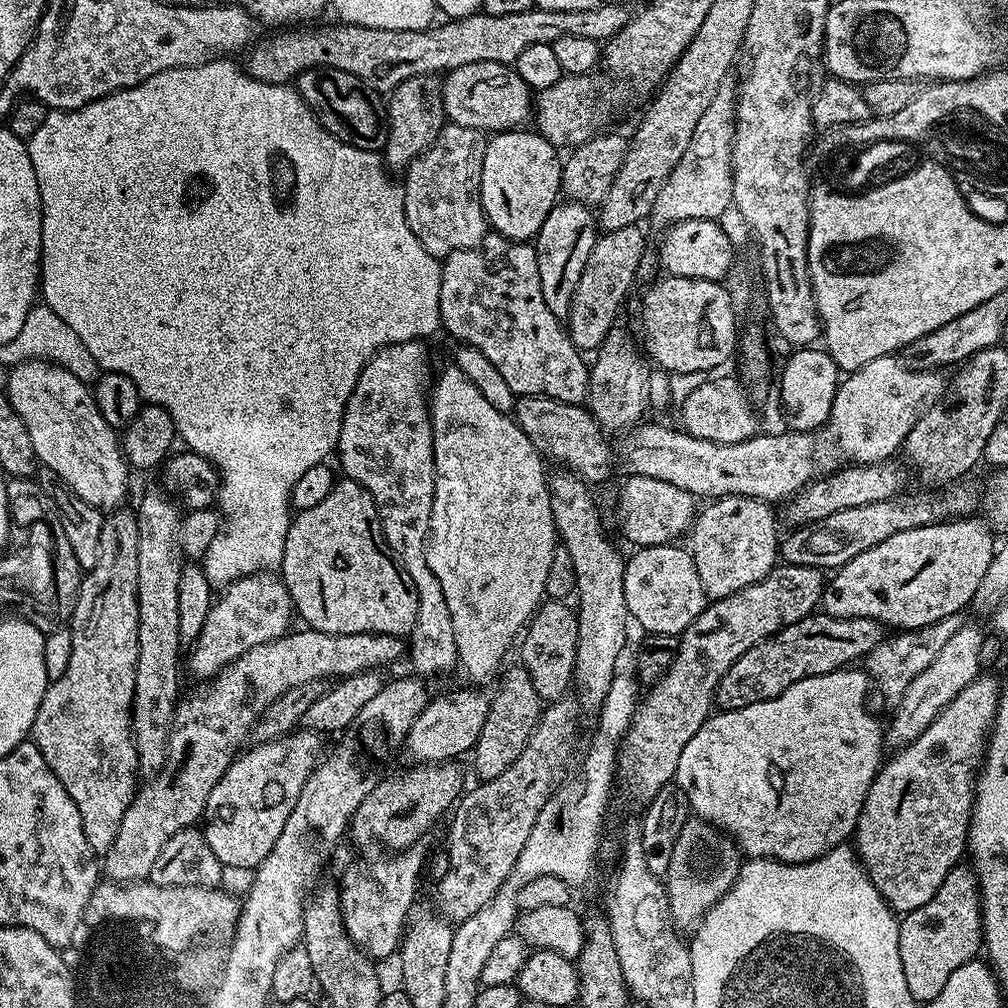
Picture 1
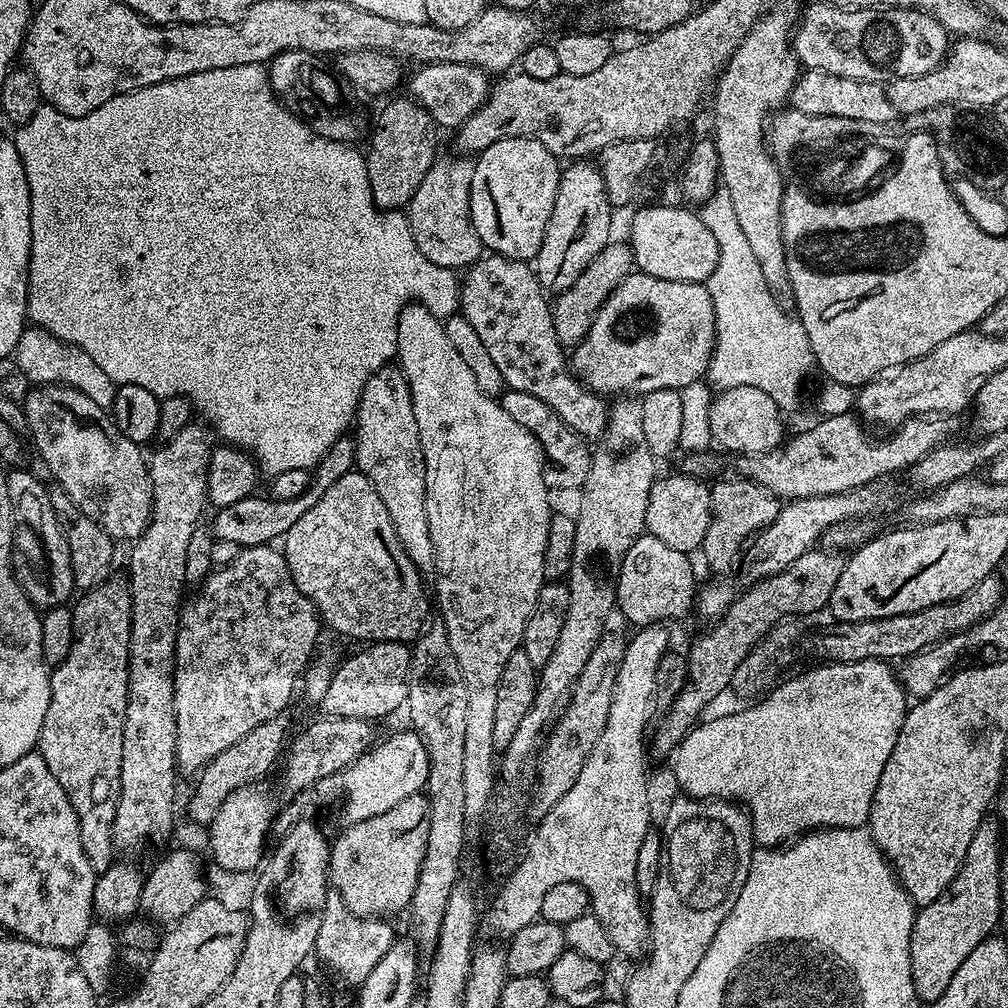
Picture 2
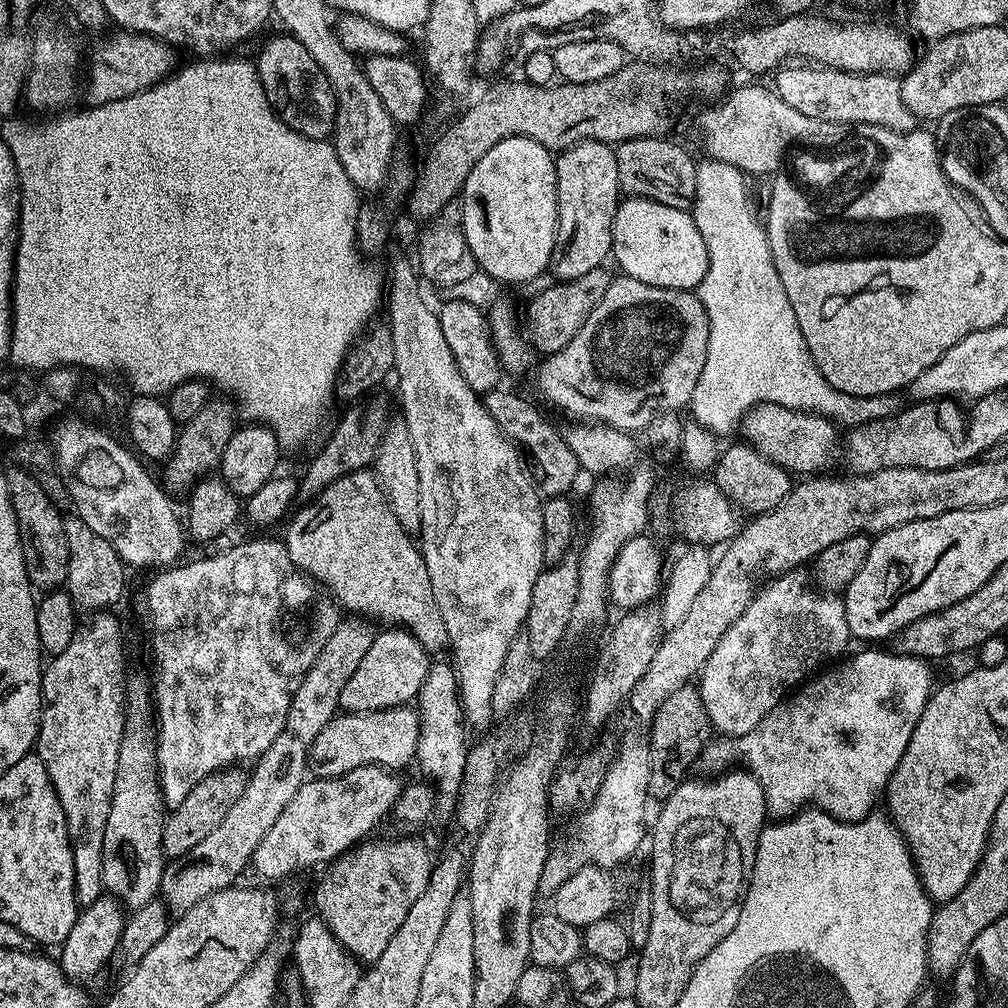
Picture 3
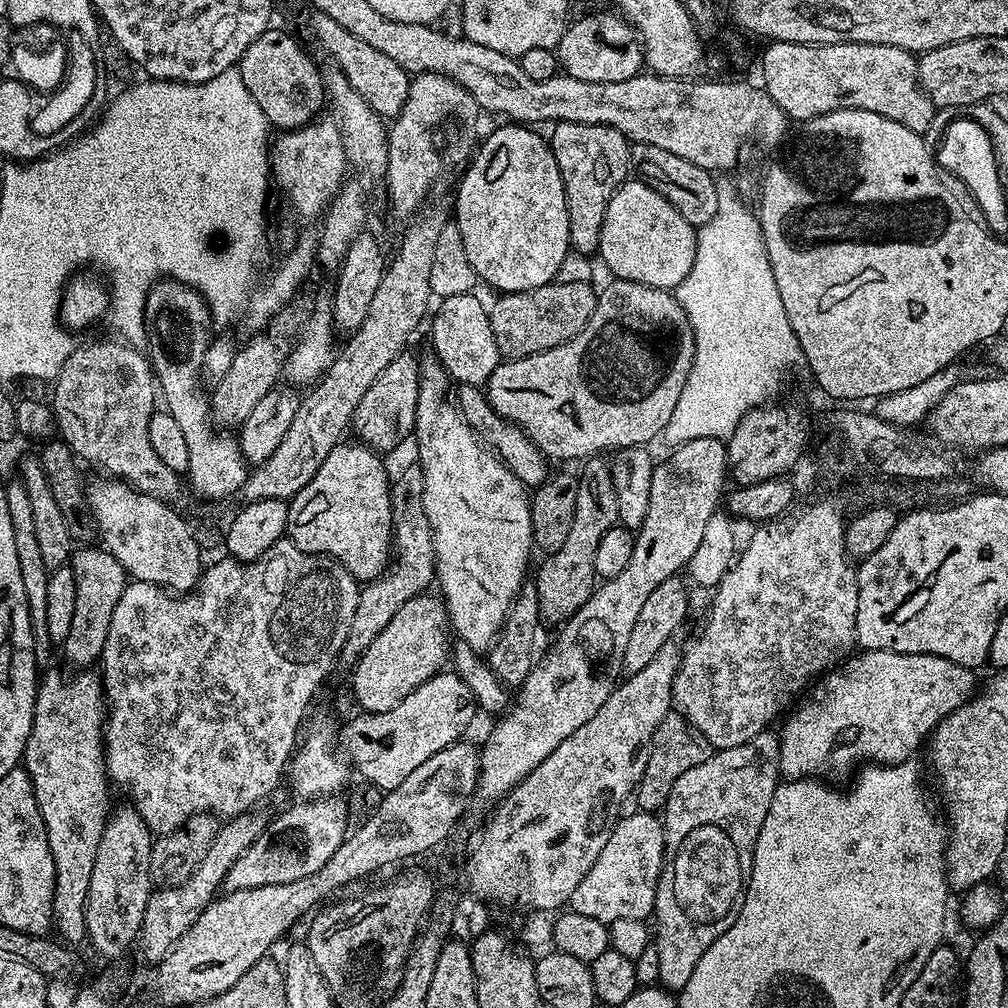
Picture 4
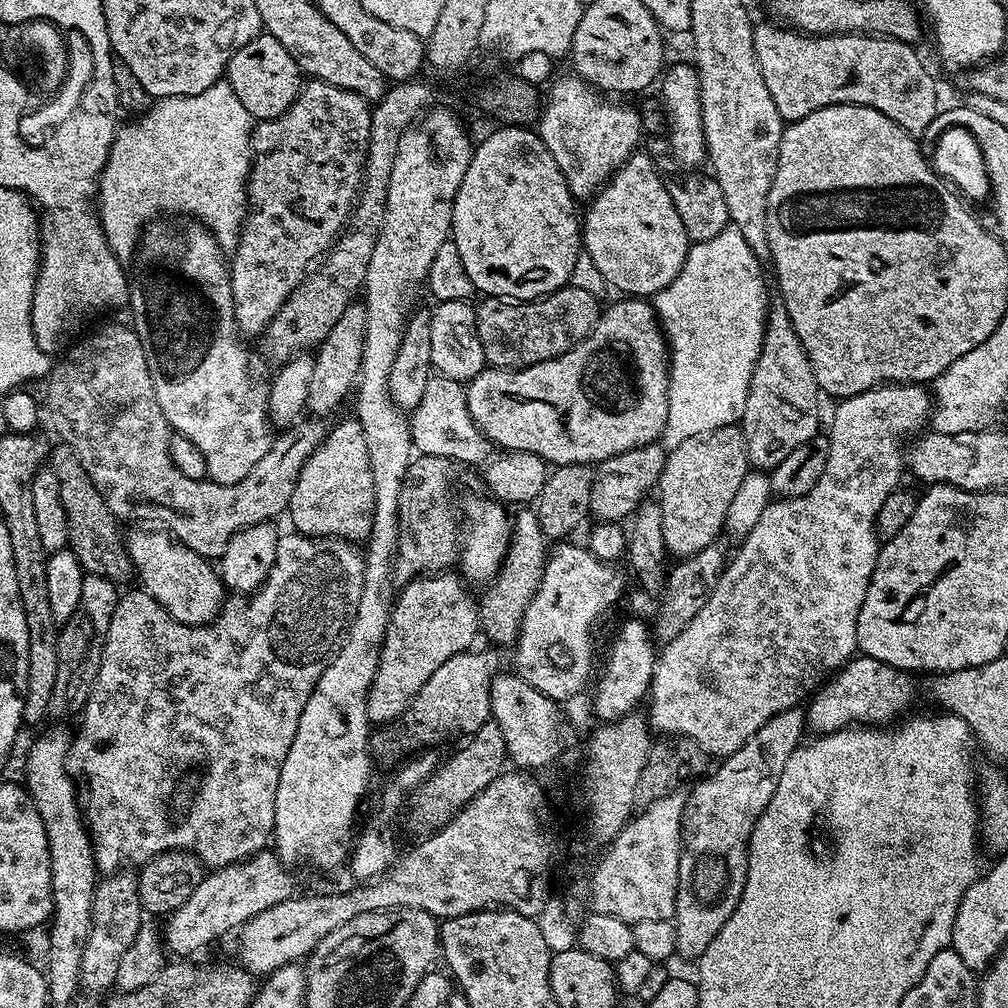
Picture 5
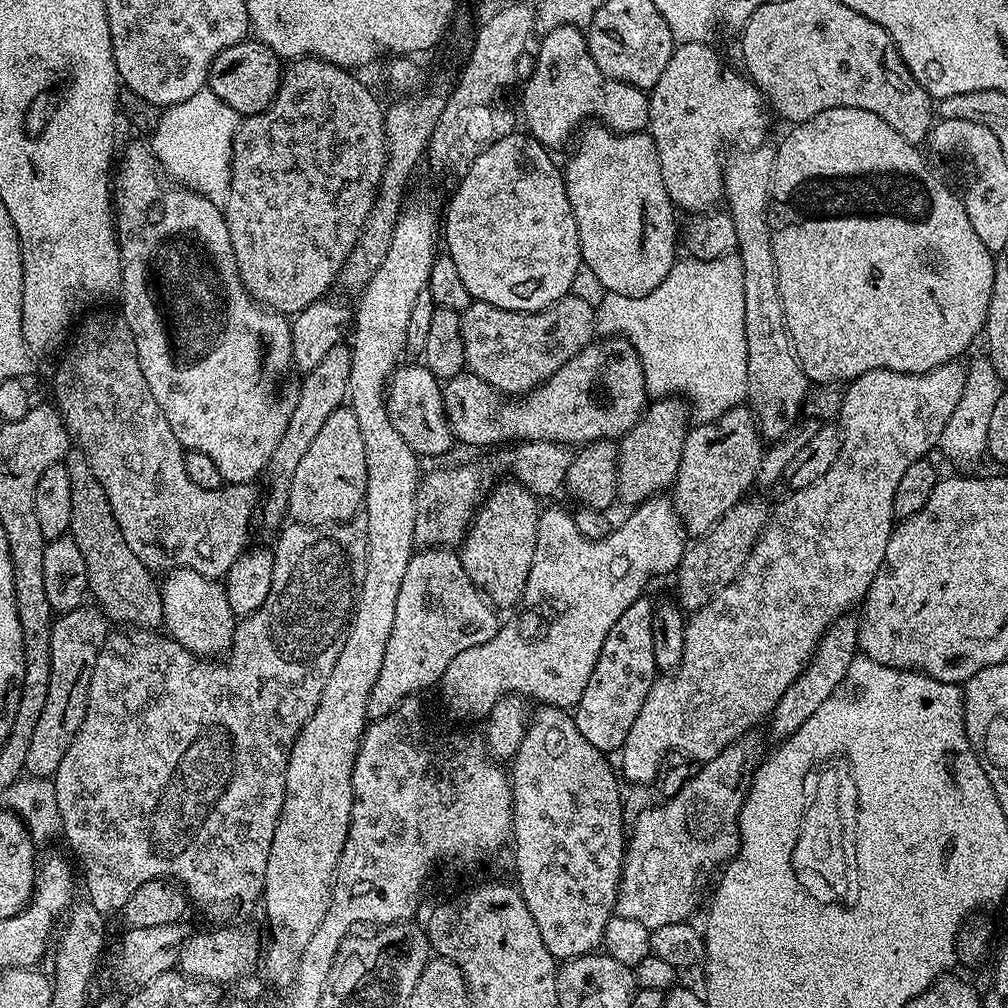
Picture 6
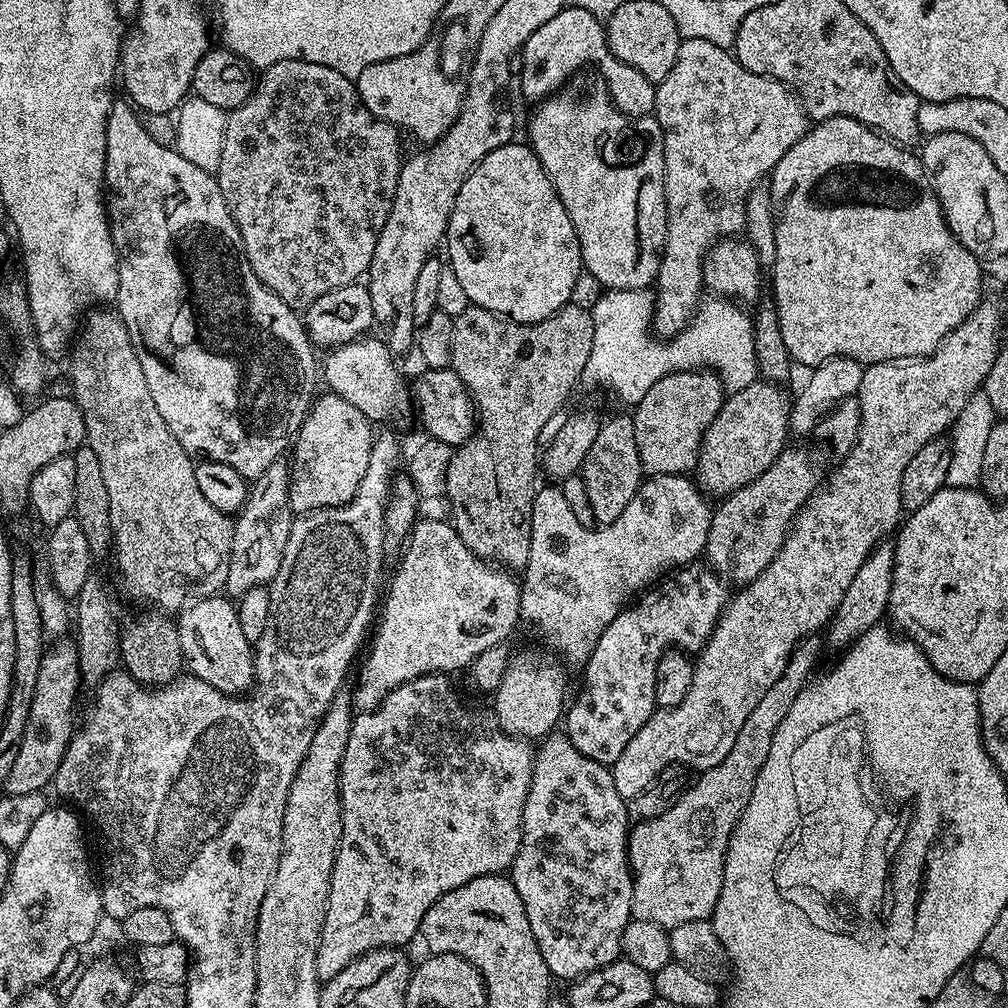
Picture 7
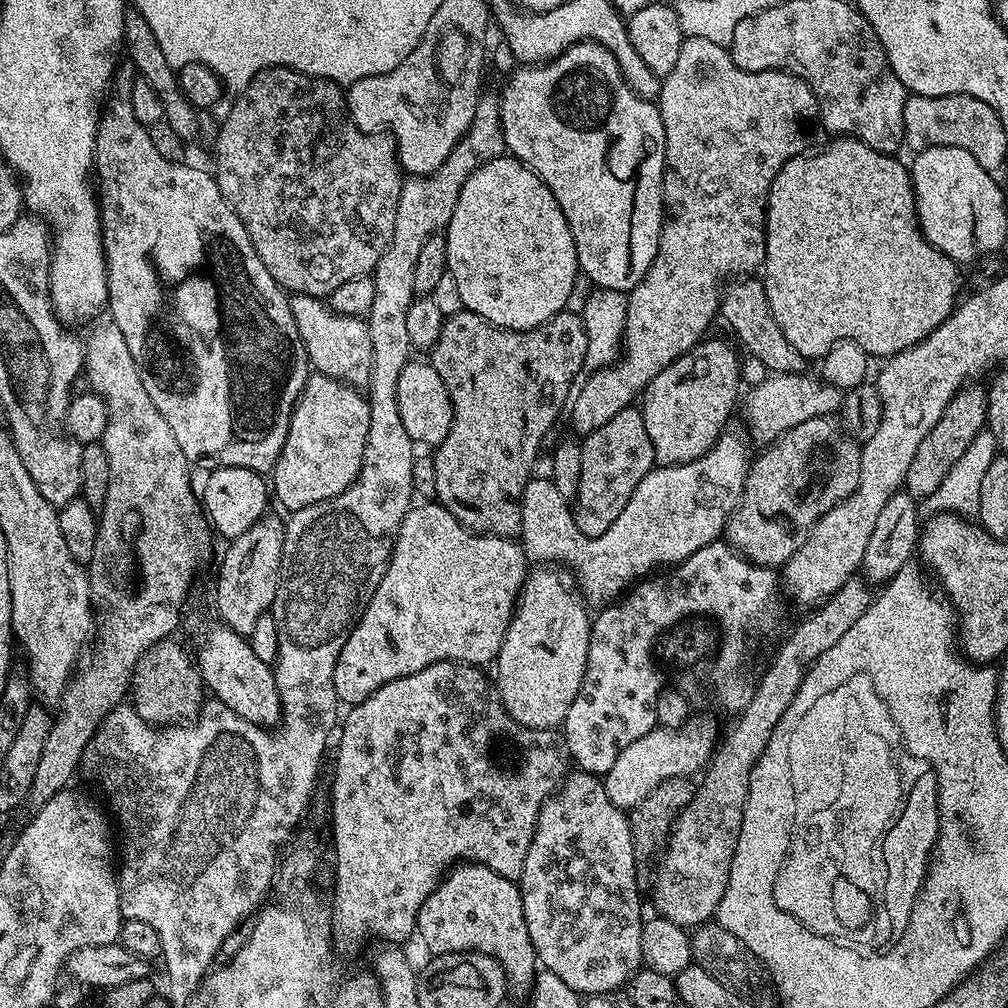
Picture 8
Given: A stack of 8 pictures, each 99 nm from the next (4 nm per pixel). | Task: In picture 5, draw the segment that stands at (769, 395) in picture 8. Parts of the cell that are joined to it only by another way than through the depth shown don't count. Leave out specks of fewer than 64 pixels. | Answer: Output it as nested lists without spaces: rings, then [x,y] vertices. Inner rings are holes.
[[[736,424],[722,426],[718,430],[706,430],[706,434],[694,434],[694,438],[686,438],[682,446],[671,449],[664,457],[664,469],[658,485],[658,503],[662,514],[662,538],[665,549],[676,558],[693,556],[711,544],[717,543],[718,537],[724,532],[726,510],[730,510],[730,502],[738,486],[742,486],[742,478],[750,470],[748,451],[744,434]]]

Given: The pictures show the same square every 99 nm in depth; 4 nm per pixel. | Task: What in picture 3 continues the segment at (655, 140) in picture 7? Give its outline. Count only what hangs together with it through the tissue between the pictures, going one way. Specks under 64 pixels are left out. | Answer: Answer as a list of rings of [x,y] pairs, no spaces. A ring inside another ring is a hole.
[[[644,196],[621,199],[616,208],[612,223],[612,255],[620,267],[619,271],[630,278],[638,278],[638,282],[646,282],[659,288],[699,289],[702,278],[708,269],[708,251],[706,242],[702,242],[702,234],[694,222],[691,211],[666,206],[662,202],[648,200]]]

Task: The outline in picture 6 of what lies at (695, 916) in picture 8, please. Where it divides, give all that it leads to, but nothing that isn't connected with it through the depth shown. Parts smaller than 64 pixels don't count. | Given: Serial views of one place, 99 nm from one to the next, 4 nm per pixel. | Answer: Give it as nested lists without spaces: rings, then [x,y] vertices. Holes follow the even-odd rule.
[[[756,730],[747,732],[739,740],[726,746],[722,754],[701,763],[674,795],[668,797],[663,804],[635,817],[633,824],[636,825],[633,826],[632,832],[630,828],[630,835],[626,840],[615,915],[634,918],[634,922],[642,922],[642,926],[649,930],[658,926],[683,924],[689,919],[688,915],[696,908],[696,895],[700,892],[700,875],[711,868],[719,869],[725,861],[735,856],[740,848],[740,807],[744,805],[750,773],[758,757],[763,755],[761,752],[764,740],[758,733]]]

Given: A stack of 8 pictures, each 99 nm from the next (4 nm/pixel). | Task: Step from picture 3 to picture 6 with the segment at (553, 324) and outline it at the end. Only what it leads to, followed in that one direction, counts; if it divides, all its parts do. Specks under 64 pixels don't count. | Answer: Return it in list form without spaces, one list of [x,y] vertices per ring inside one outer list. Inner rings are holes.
[[[574,295],[562,297],[540,312],[515,312],[490,306],[490,302],[473,300],[471,306],[460,313],[462,326],[462,346],[467,371],[482,378],[501,394],[523,394],[537,388],[570,358],[574,358],[588,344],[593,343],[596,331],[596,309],[589,302],[584,302]]]

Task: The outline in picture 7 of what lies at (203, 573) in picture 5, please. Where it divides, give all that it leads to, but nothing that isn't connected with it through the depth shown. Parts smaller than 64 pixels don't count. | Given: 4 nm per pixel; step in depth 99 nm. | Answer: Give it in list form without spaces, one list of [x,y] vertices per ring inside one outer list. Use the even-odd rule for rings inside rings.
[[[217,594],[205,600],[193,600],[176,620],[187,671],[227,696],[247,693],[256,674],[254,648],[242,635],[242,622],[238,622],[236,609],[237,605],[227,595]]]

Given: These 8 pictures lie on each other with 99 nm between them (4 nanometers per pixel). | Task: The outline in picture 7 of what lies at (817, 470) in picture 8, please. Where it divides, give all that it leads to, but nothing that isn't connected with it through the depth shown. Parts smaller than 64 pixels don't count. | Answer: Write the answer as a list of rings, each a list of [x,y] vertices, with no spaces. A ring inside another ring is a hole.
[[[785,447],[778,454],[774,466],[758,474],[754,482],[719,501],[720,508],[718,504],[712,513],[710,534],[703,550],[703,555],[708,556],[707,567],[713,572],[725,574],[737,564],[744,568],[745,581],[751,582],[766,571],[782,550],[784,539],[792,529],[792,521],[821,483],[811,454],[804,448],[792,447]]]

